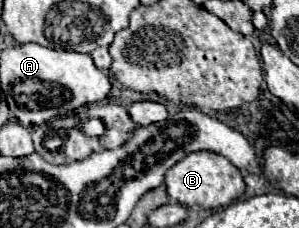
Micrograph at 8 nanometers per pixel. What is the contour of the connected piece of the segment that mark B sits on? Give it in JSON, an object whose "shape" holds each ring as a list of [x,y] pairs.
{"shape":[[[213,152],[187,154],[181,162],[167,170],[165,186],[167,194],[183,206],[201,206],[207,210],[225,208],[229,206],[229,202],[235,202],[245,192],[245,182],[239,168],[235,168],[225,156]]]}

